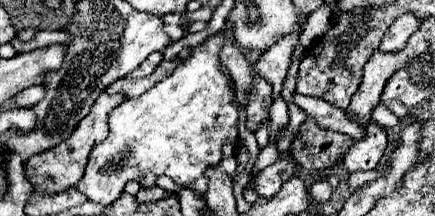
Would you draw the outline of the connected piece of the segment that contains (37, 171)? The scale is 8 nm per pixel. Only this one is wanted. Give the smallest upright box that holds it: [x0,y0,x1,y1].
[27,96,119,194]

